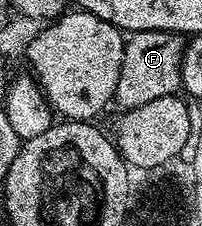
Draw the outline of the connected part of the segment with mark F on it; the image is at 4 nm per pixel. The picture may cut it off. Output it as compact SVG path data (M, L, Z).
M136 30L128 33L123 44L123 59L114 105L119 105L120 111L132 110L141 108L141 104L149 104L149 100L161 100L161 96L179 94L183 85L181 64L184 45L184 35L168 30Z

